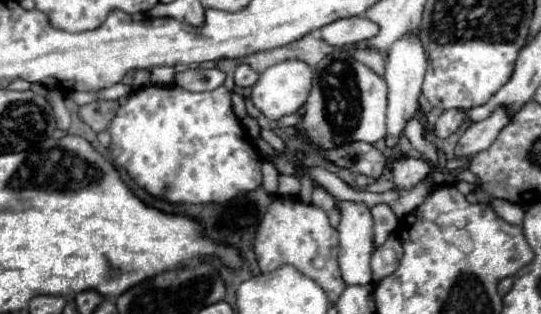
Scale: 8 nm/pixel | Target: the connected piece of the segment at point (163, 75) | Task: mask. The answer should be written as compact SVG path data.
M153 68L151 70L151 84L155 86L167 86L173 82L173 68Z

